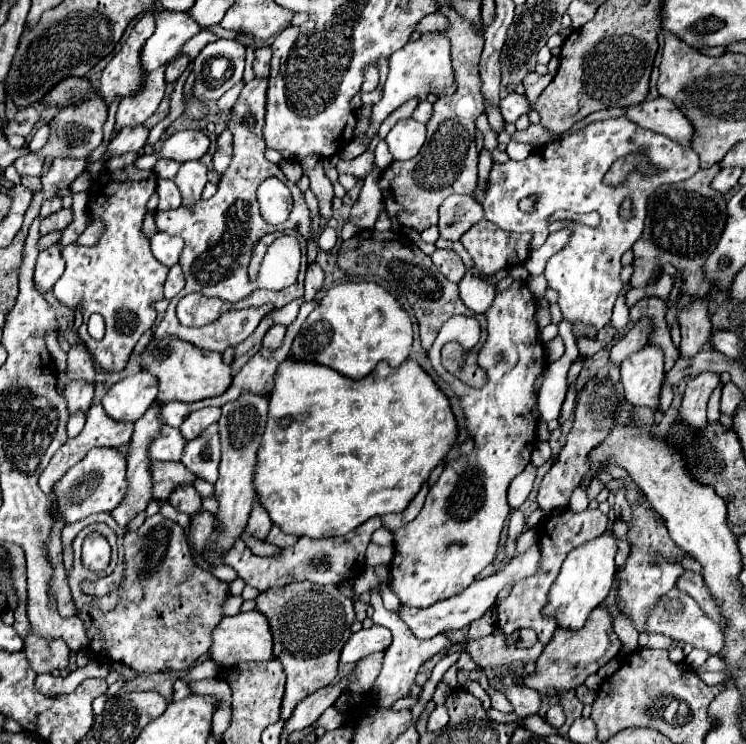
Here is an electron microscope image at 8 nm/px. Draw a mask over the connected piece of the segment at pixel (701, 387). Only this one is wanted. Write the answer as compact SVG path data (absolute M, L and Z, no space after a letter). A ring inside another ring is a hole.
M713 371L699 373L687 383L685 397L679 407L679 417L689 427L703 429L707 425L707 401L717 385L719 385L719 373Z

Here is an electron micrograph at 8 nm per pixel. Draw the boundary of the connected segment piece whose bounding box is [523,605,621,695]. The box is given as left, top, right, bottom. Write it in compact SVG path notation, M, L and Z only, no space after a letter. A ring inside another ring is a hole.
M601 605L597 607L597 611L593 611L593 615L589 615L581 631L561 631L561 629L555 631L551 643L543 649L541 657L535 663L537 669L523 679L523 685L547 695L555 695L561 689L575 689L583 685L589 675L597 673L599 667L603 667L613 657L617 657L619 651L621 651L621 641L613 631L611 611L607 605Z

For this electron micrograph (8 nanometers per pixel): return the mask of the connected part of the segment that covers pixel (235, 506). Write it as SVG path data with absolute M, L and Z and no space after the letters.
M243 393L237 401L223 405L223 415L217 423L221 435L221 465L219 479L215 483L215 497L219 501L219 513L215 517L215 523L223 527L217 543L217 553L229 549L247 525L247 517L257 497L257 491L253 487L253 475L257 467L257 451L261 447L261 437L267 425L267 413L269 399L253 393Z

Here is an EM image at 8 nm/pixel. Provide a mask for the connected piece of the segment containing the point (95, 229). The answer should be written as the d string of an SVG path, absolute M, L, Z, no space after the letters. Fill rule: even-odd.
M95 220L88 224L85 231L80 235L77 243L84 246L94 246L102 236L104 224L101 220Z

